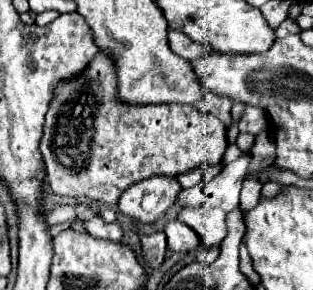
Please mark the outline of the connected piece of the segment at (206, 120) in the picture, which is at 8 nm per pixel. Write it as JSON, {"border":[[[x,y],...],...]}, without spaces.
{"border":[[[97,53],[87,69],[71,81],[59,81],[53,89],[53,101],[45,115],[41,137],[41,155],[49,187],[57,195],[89,197],[115,205],[121,193],[137,181],[153,175],[175,177],[199,165],[217,165],[227,149],[227,127],[213,115],[201,113],[191,105],[121,105],[117,101],[117,67],[105,53]]]}

